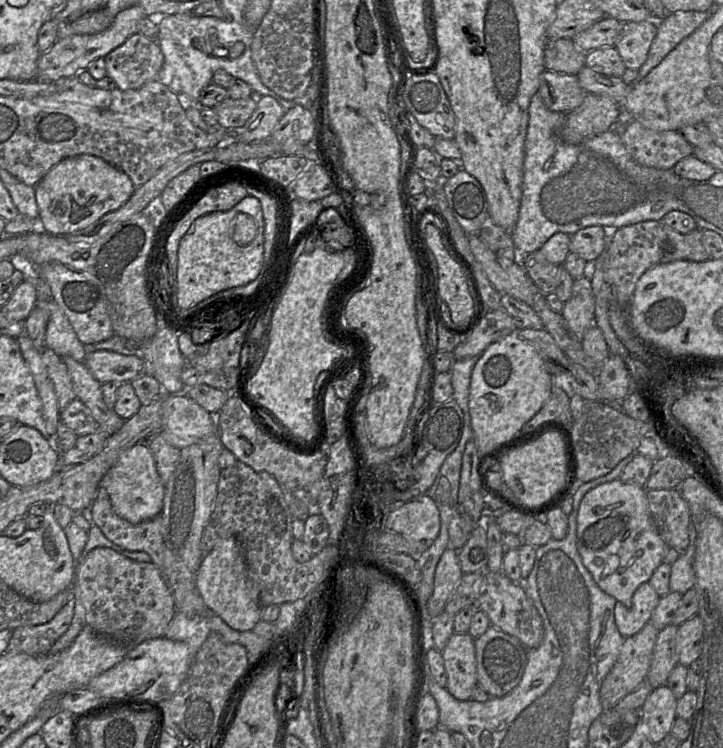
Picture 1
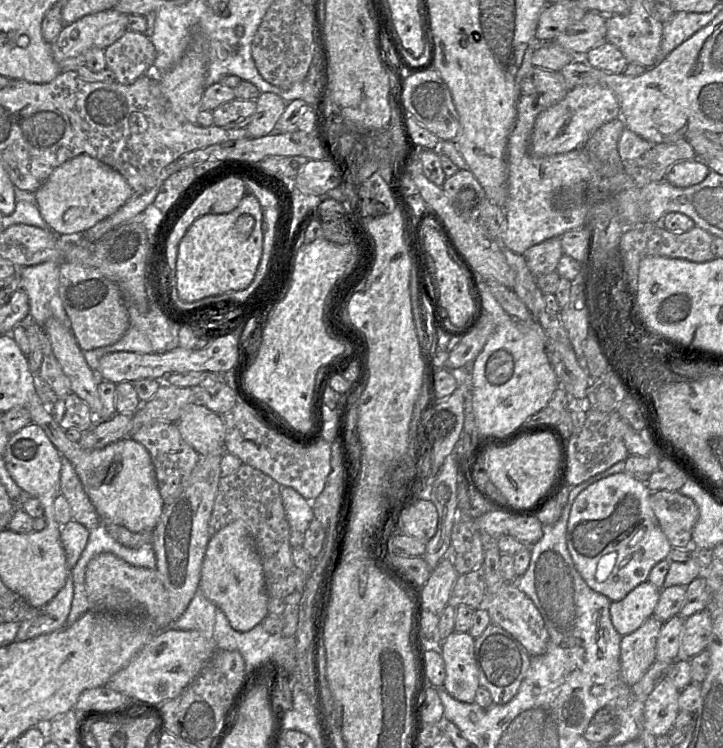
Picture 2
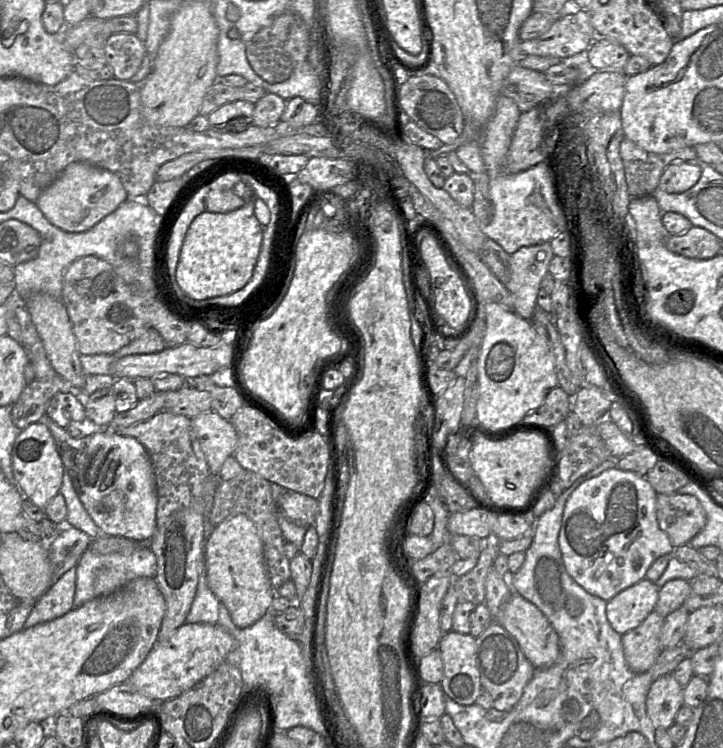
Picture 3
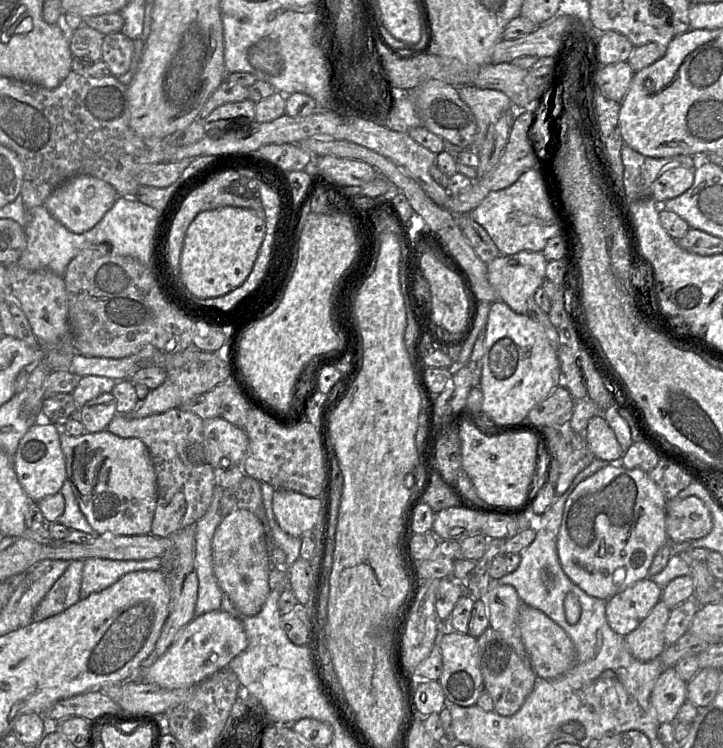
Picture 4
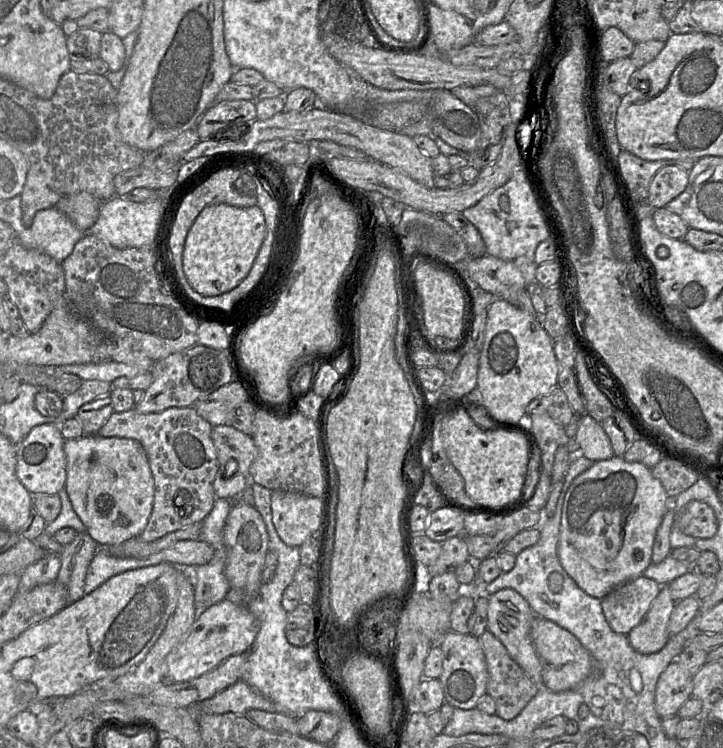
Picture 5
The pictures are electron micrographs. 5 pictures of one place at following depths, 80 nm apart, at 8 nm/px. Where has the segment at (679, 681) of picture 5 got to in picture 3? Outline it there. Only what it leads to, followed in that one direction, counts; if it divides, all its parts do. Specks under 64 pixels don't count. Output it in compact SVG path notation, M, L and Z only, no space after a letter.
M671 673L653 681L647 698L646 709L654 727L668 729L683 703L683 688Z

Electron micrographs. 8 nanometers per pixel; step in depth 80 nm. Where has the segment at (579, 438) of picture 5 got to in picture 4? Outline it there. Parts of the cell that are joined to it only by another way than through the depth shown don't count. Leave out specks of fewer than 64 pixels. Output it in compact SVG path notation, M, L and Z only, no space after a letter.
M596 415L589 420L585 429L585 439L595 458L607 461L619 460L624 453L603 415Z

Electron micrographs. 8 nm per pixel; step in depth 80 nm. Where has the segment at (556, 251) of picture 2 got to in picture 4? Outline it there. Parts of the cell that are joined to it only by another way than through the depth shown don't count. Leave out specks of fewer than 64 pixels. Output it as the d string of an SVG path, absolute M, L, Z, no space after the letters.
M543 251L500 255L487 264L487 278L498 294L518 314L527 313L527 303L546 279L548 261Z

